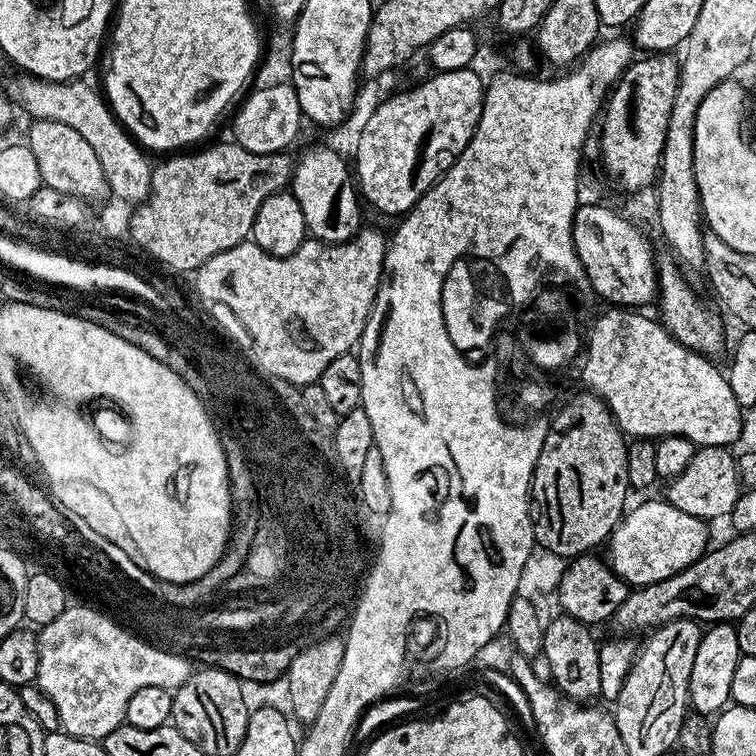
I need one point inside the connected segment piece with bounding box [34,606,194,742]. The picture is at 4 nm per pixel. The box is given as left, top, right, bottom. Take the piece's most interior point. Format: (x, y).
(89, 665)

